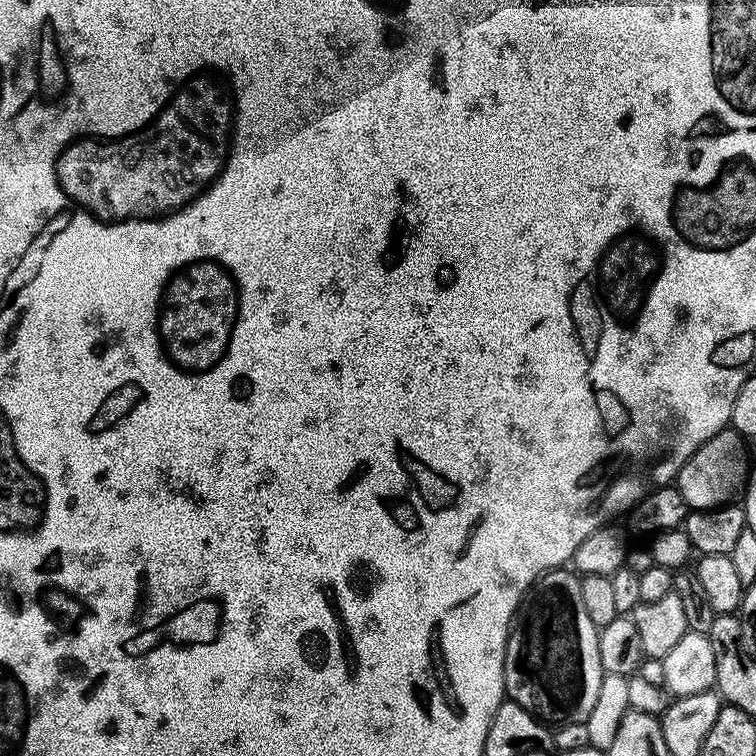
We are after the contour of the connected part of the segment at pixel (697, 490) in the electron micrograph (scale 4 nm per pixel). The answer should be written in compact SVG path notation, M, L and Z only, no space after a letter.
M729 426L714 434L682 466L679 476L676 477L675 487L680 489L682 498L686 498L689 509L717 508L719 504L727 504L732 496L741 491L750 471L748 460L744 457L746 445L744 439L736 433L735 428Z

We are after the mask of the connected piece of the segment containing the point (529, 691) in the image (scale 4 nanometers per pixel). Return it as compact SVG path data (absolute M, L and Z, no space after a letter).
M564 566L543 572L524 591L524 597L520 599L516 615L512 618L508 645L504 651L504 690L507 699L549 726L570 722L583 724L590 718L590 710L594 710L594 701L598 699L598 689L602 687L604 675L602 662L598 662L598 630L594 622L590 622L586 606L582 603L580 576Z

